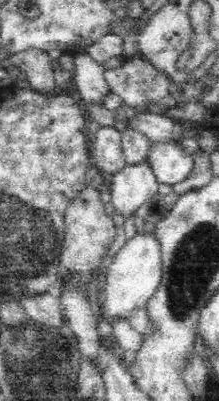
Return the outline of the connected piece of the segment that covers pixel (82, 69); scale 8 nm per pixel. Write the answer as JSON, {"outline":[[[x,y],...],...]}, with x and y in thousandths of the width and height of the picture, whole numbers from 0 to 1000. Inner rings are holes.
{"outline":[[[397,127],[333,137],[338,175],[324,214],[352,214],[374,242],[461,249],[498,212],[475,192],[475,170]]]}

